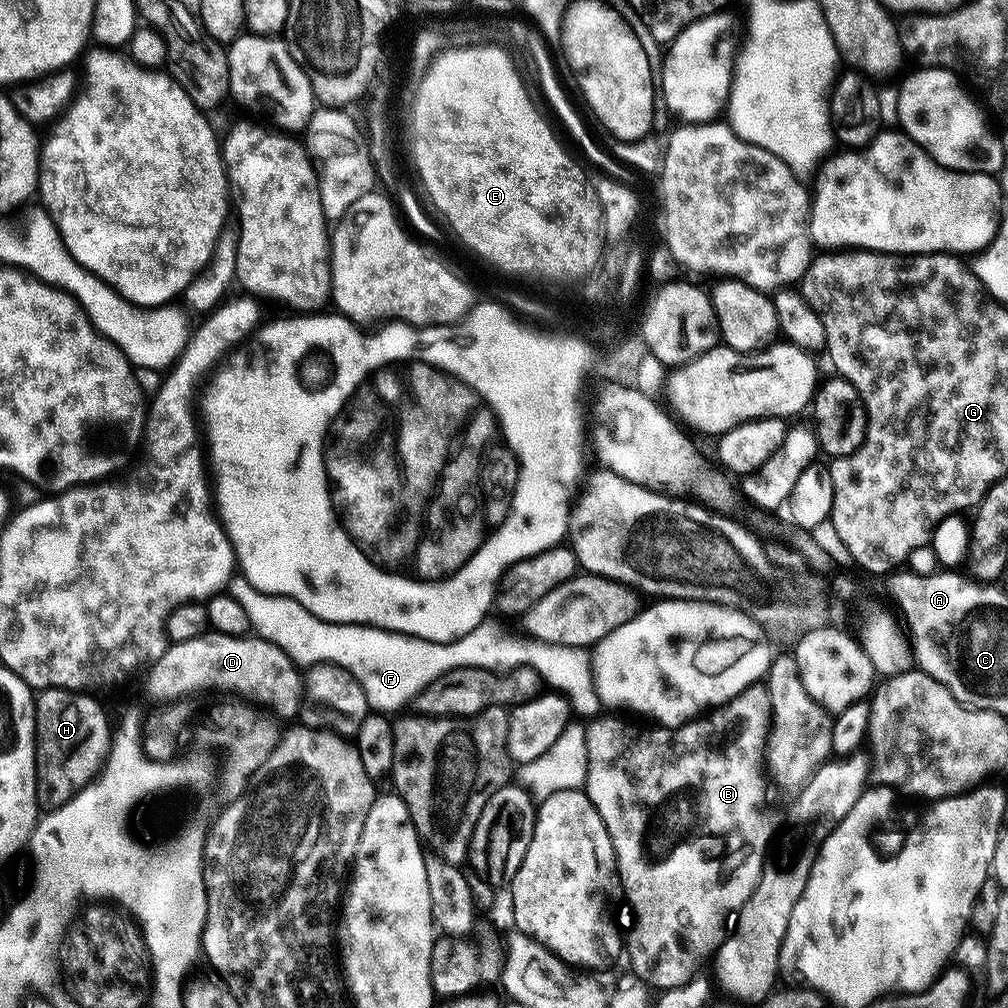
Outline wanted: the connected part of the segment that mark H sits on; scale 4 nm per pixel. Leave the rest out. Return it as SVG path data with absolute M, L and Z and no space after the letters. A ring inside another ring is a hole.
M45 688L36 700L36 802L41 809L60 808L97 775L110 747L110 727L95 695Z

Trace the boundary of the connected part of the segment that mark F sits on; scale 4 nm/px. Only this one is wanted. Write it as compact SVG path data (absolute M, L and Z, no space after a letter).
M243 574L233 575L226 585L227 591L246 610L251 631L259 639L268 640L278 646L297 666L311 666L314 664L333 664L349 672L362 686L368 699L369 709L380 714L393 714L403 704L407 705L413 697L434 678L446 674L455 668L491 668L493 670L511 670L527 666L535 670L549 689L555 690L565 697L571 711L585 712L588 718L595 717L596 711L601 711L600 695L596 689L596 679L592 676L592 652L587 648L574 646L558 646L557 644L543 644L540 640L523 638L516 640L510 636L499 636L494 629L481 626L470 634L461 636L459 640L451 640L449 644L439 644L423 640L417 636L403 636L400 632L388 632L384 628L371 628L368 624L332 624L328 620L318 618L306 610L290 596L271 596L269 592L258 590Z

